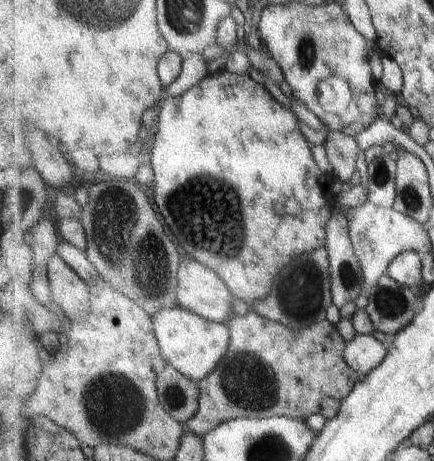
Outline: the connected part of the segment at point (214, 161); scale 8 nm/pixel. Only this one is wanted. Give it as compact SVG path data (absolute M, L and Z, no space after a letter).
M227 69L214 74L209 73L201 83L183 95L179 97L165 95L165 97L167 99L163 99L157 109L158 129L150 155L155 175L155 187L151 192L157 195L155 200L159 205L161 215L167 217L173 235L177 237L177 241L181 241L181 247L187 249L187 256L200 261L215 273L221 273L221 277L235 299L239 298L249 304L255 299L263 299L265 295L269 295L269 287L273 285L275 277L281 275L281 269L285 269L285 265L291 265L301 253L307 253L307 251L313 251L313 249L326 245L328 223L332 219L335 207L336 196L332 192L335 176L319 169L319 165L313 157L313 151L309 147L311 144L305 139L295 113L291 109L283 107L264 85L255 83L249 74L233 75L233 72Z

